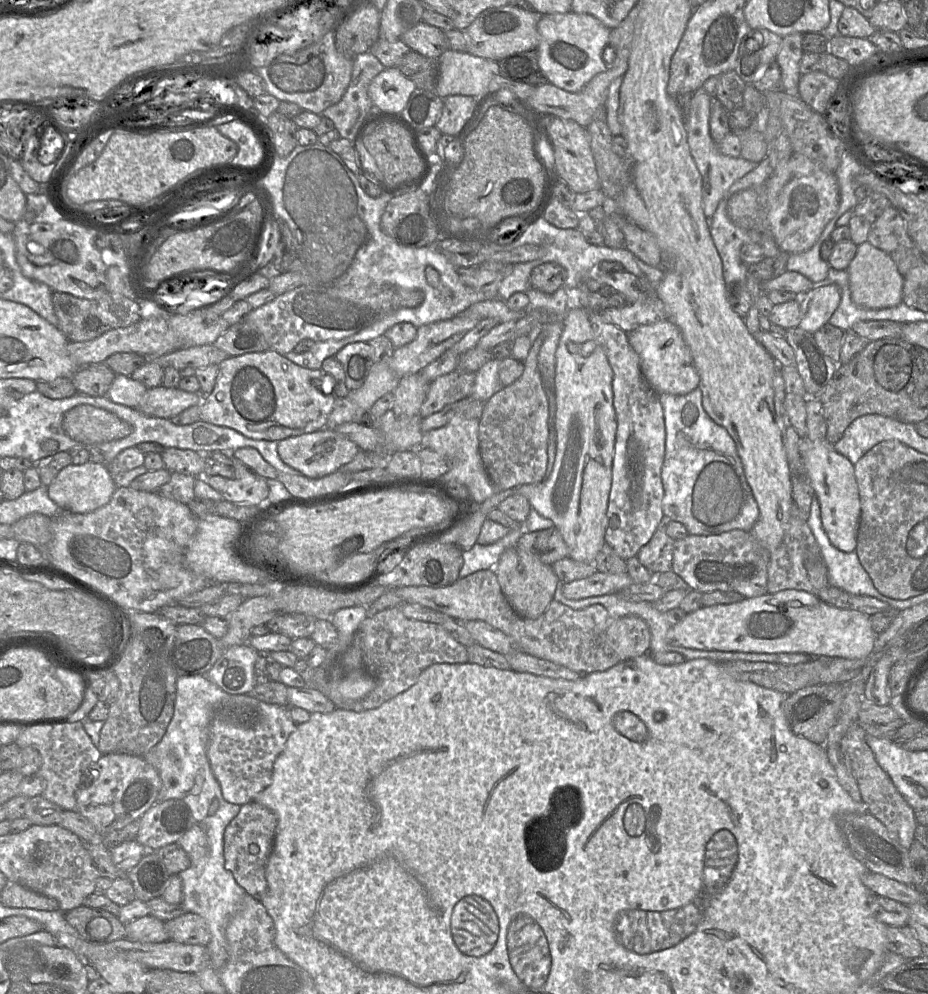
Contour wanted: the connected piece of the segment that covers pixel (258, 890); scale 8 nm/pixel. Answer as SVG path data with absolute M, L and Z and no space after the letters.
M251 801L240 806L239 813L227 825L223 837L225 868L232 872L247 894L260 899L267 890L266 865L272 853L277 817L268 808Z

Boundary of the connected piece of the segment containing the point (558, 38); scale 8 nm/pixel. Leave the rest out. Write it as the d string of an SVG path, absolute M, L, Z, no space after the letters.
M573 11L545 14L537 29L540 35L539 66L549 83L569 92L578 92L606 68L602 51L609 41L611 29L595 16Z

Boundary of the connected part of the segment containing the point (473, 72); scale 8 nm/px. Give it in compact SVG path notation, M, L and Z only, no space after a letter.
M448 49L438 59L438 77L435 93L441 98L467 95L477 98L488 90L494 75L499 74L497 60L489 60L464 51Z

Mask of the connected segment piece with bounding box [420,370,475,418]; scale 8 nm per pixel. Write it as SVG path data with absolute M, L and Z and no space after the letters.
M455 370L430 383L426 398L421 406L422 418L441 411L444 407L470 396L475 381L474 372Z

